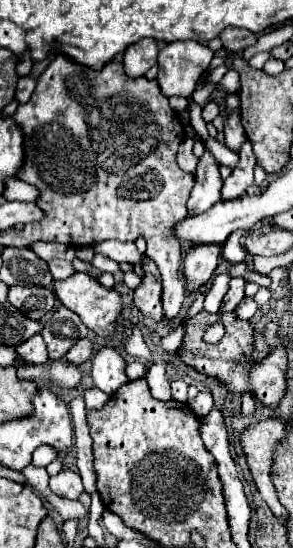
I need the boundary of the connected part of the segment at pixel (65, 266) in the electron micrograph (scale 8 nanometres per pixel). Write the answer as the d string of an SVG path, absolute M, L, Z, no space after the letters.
M57 259L49 261L49 269L51 269L51 273L53 273L53 277L57 281L63 281L63 279L75 275L75 269L73 269L73 265L69 261L57 261Z

